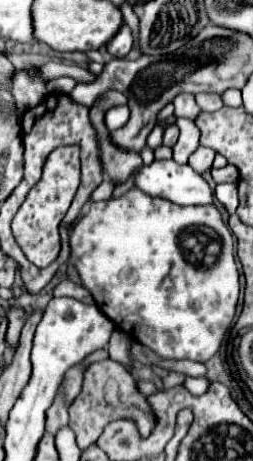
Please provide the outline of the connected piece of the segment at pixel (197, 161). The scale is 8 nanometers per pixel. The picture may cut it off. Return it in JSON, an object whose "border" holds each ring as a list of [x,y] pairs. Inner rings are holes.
{"border":[[[199,146],[199,148],[191,154],[189,164],[191,164],[193,170],[197,170],[197,172],[201,174],[201,172],[205,172],[205,170],[211,168],[213,158],[215,158],[215,150],[211,150],[211,148],[207,148],[207,146]]]}

